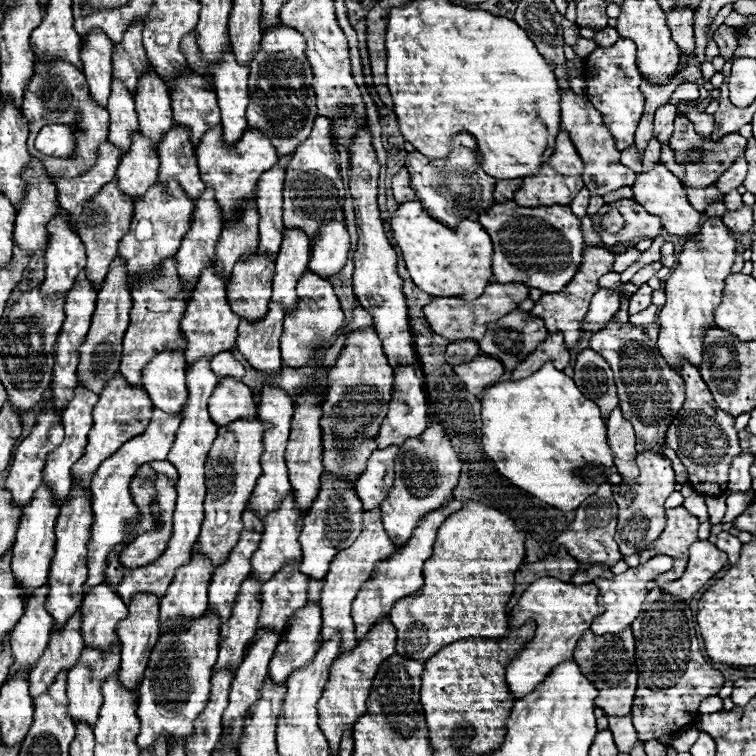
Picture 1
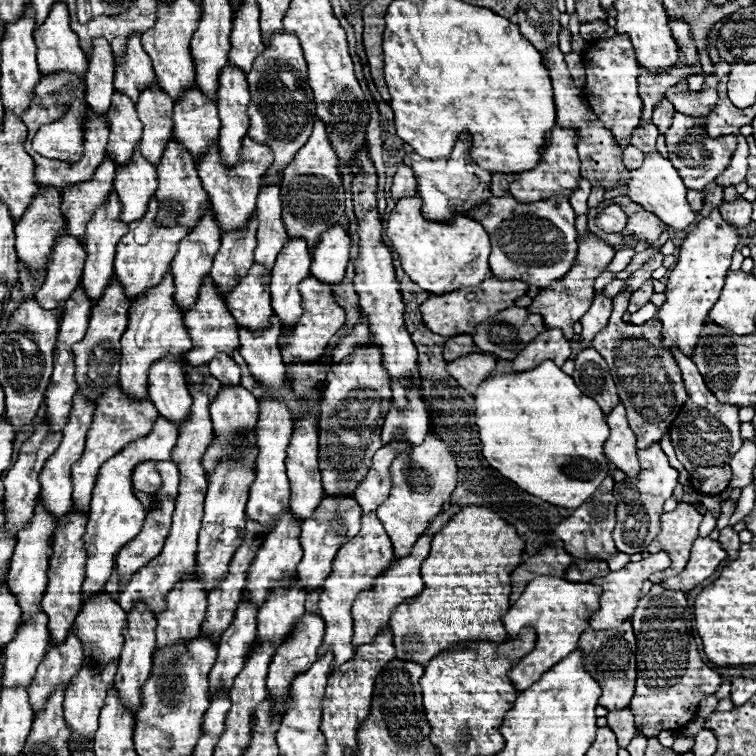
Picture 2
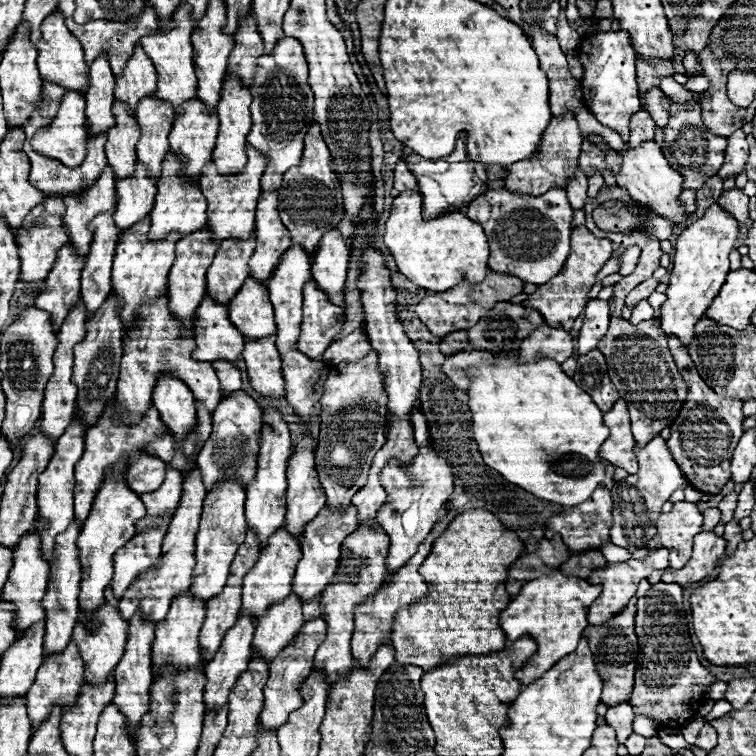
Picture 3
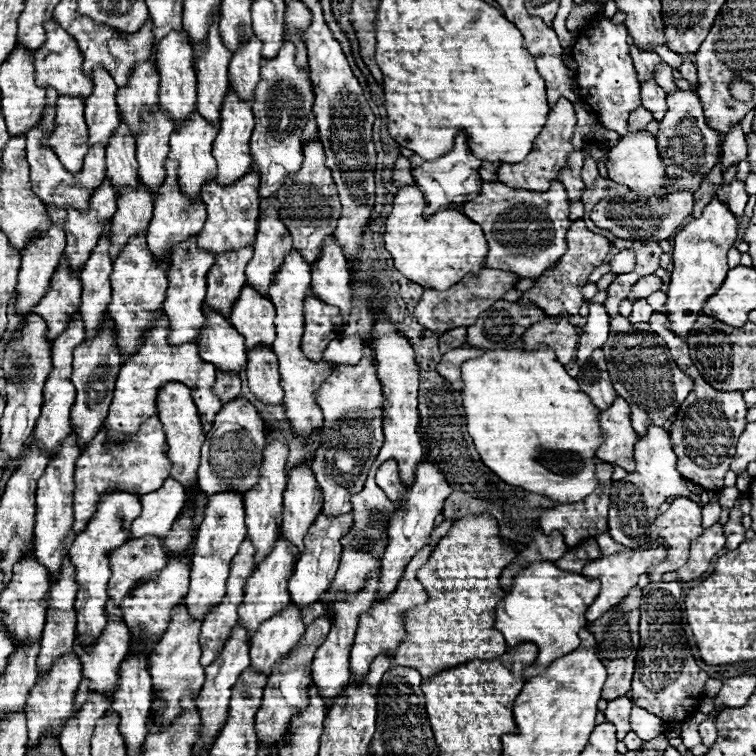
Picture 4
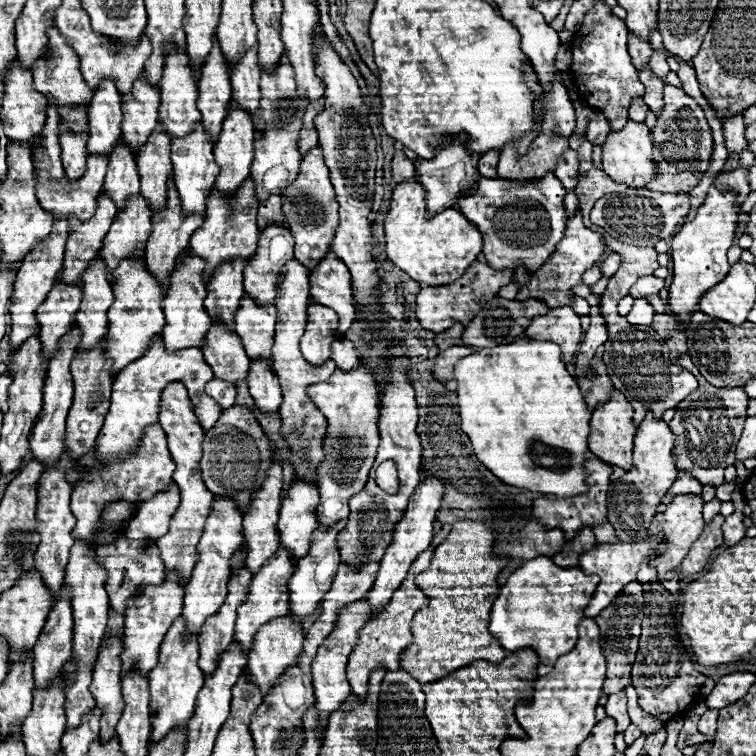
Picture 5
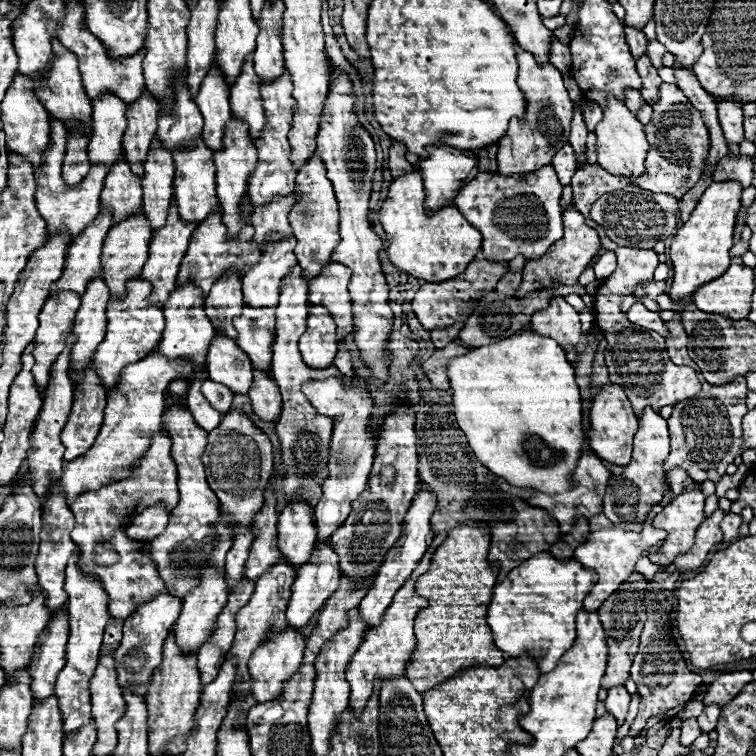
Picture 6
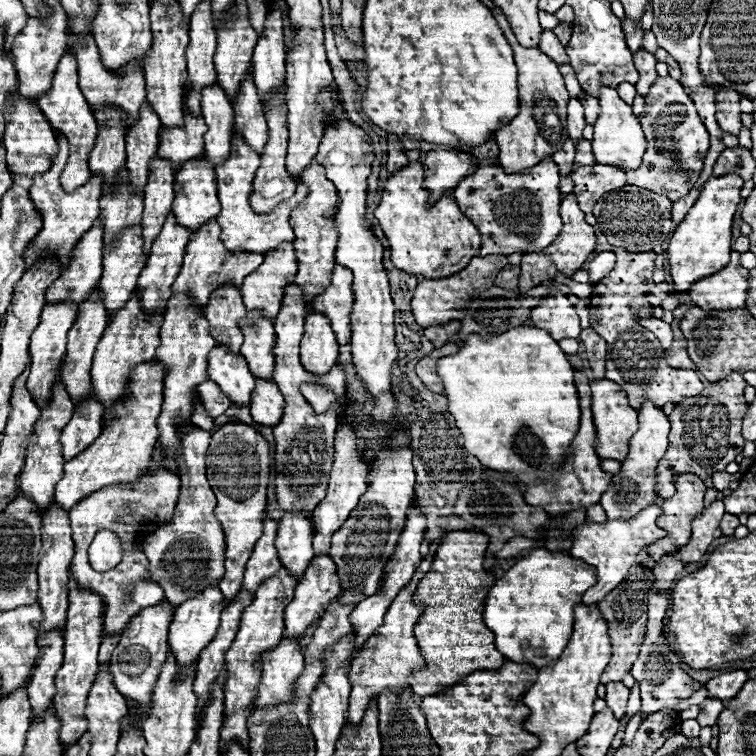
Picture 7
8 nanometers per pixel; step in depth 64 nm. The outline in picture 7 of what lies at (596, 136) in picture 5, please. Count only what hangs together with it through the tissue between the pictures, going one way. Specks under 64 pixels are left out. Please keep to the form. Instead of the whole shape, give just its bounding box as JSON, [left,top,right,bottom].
[580,92,600,124]

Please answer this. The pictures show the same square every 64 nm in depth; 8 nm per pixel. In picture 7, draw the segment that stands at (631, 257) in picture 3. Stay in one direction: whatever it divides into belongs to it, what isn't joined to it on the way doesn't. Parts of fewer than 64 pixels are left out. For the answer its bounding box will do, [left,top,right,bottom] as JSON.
[588,252,616,282]

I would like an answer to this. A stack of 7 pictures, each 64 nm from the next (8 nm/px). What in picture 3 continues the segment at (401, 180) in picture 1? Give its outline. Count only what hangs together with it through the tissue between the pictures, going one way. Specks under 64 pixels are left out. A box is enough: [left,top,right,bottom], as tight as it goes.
[394,160,416,192]

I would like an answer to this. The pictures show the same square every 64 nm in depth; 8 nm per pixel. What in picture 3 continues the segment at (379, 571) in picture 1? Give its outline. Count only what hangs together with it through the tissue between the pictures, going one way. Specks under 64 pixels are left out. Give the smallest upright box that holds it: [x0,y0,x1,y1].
[352,510,458,666]

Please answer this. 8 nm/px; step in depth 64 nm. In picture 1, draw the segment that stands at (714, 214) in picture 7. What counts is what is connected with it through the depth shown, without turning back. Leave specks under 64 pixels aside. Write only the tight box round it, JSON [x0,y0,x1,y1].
[658,218,736,370]

